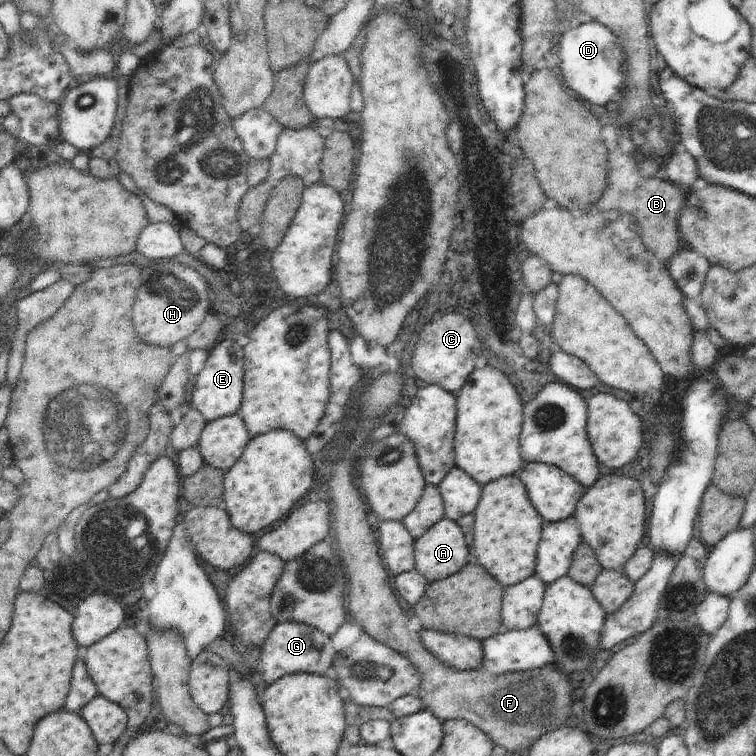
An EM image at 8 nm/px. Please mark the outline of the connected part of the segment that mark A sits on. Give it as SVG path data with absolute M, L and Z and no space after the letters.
M444 517L415 539L414 570L429 583L448 578L468 564L469 549L457 521Z

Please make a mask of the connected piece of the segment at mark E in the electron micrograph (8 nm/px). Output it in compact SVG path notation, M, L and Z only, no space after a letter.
M225 340L214 349L211 349L204 368L195 378L193 389L193 406L201 412L207 423L238 414L243 399L244 378L243 347L236 340Z

